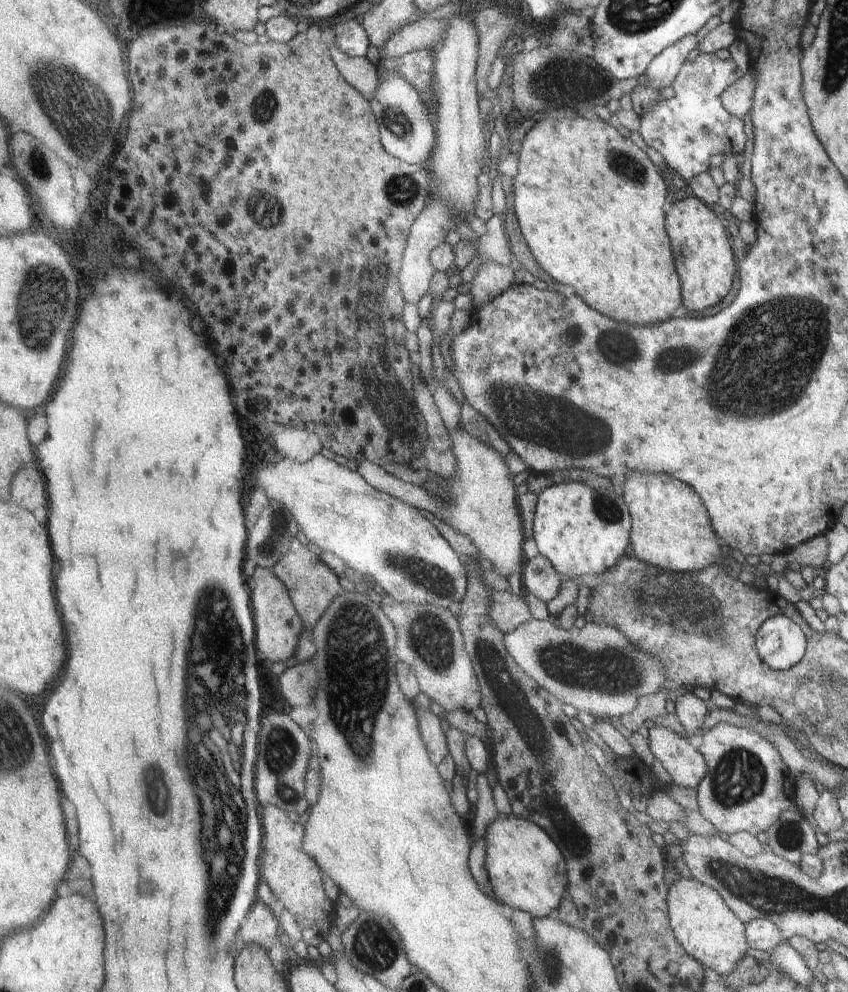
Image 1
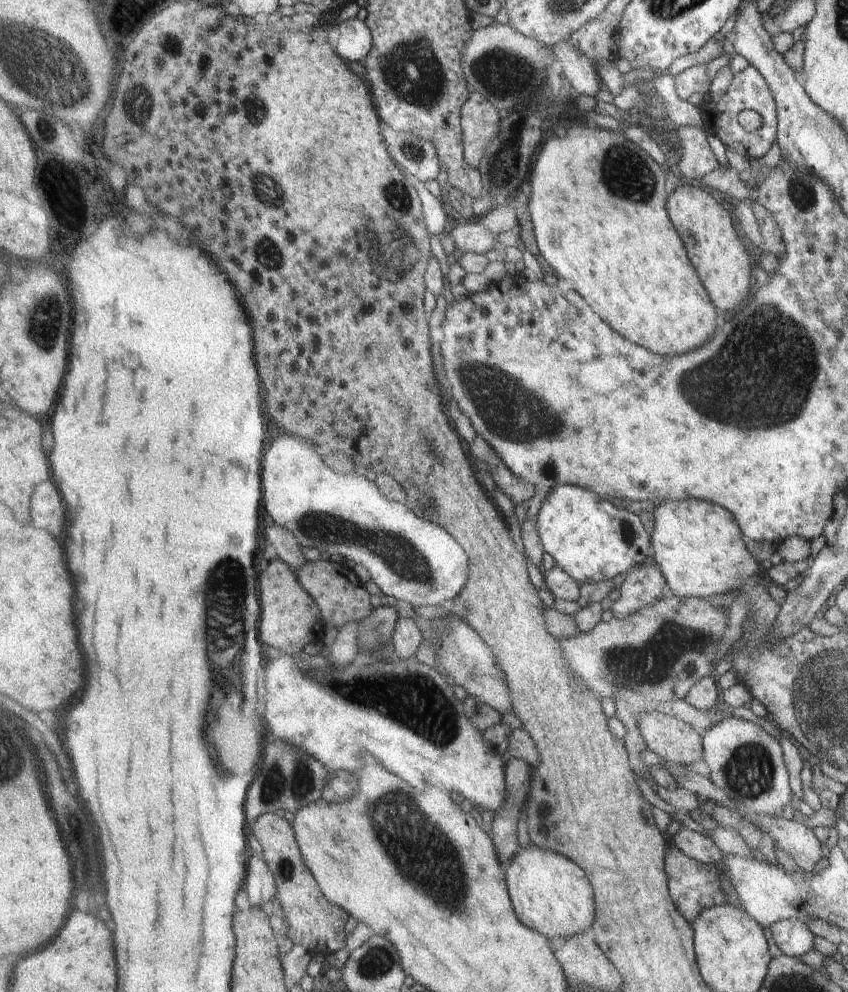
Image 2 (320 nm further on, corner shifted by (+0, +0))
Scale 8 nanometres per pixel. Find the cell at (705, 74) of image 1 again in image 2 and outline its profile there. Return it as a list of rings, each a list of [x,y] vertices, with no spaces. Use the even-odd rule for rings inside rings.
[[[749,64],[742,72],[735,74],[727,94],[715,103],[706,105],[702,111],[705,122],[705,132],[710,132],[718,137],[724,146],[734,148],[739,155],[751,159],[760,159],[767,154],[769,146],[775,144],[775,101],[772,92],[765,82],[764,77]],[[745,109],[753,110],[756,115],[756,125],[752,131],[747,130],[739,122],[739,114]]]

